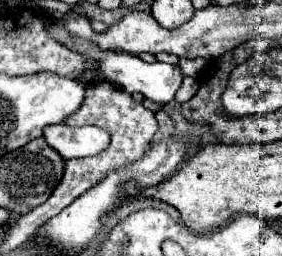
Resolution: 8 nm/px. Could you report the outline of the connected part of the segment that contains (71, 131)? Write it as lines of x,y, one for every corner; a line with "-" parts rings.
64,123
44,127
44,139
62,159
98,155
110,143
110,135
100,127
68,127

